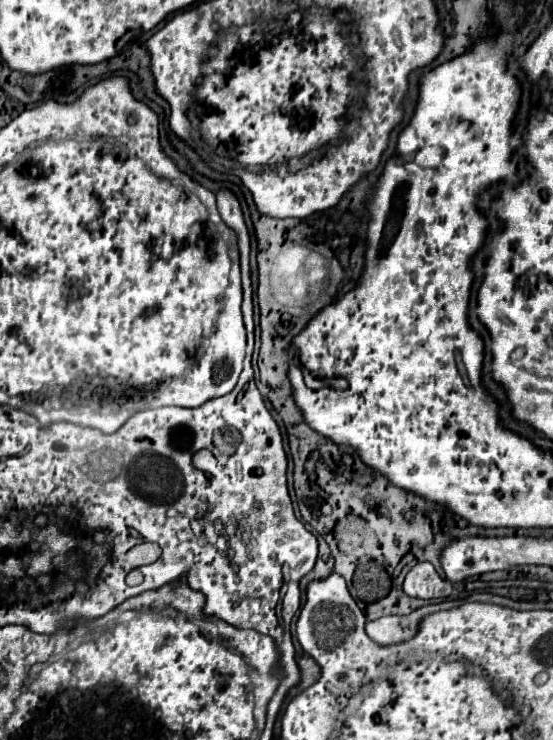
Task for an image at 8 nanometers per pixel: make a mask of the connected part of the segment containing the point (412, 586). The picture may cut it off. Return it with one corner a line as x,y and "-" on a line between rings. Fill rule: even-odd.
430,562
416,564
404,580
404,592
412,598
448,598
452,594
450,582
442,580

